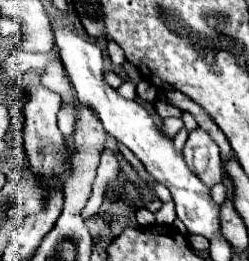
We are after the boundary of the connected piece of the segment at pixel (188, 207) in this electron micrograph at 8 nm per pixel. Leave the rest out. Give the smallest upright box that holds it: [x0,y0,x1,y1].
[56,23,220,239]

